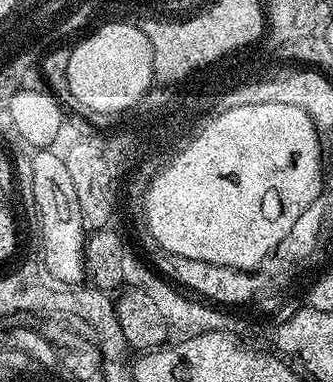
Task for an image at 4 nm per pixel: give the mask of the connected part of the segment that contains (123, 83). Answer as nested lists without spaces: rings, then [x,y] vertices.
[[[108,27],[108,31],[100,31],[100,35],[92,37],[85,34],[82,39],[77,47],[71,48],[67,94],[73,95],[86,110],[97,111],[100,115],[116,115],[119,111],[128,110],[131,112],[149,87],[152,50],[148,37],[140,35],[140,31],[132,31],[132,27]]]

